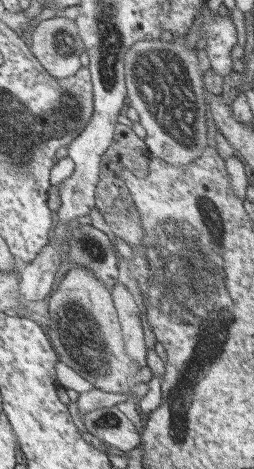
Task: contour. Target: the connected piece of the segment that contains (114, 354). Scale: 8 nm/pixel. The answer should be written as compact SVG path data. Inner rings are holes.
M80 265L71 267L60 282L60 286L52 294L48 310L50 326L47 328L47 334L53 339L53 346L56 346L57 355L62 363L72 368L98 389L113 393L123 393L124 390L129 390L129 393L133 393L134 389L131 389L131 386L137 386L140 383L135 382L133 378L142 366L133 362L126 354L123 326L119 320L114 296L112 291L105 286L105 282L101 282L95 276L93 270ZM123 376L128 376L125 382L122 380Z

